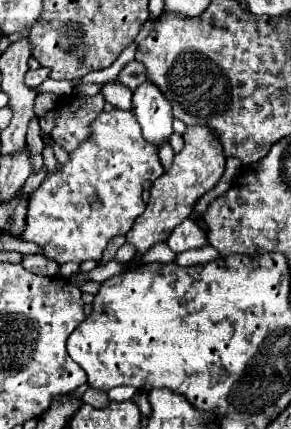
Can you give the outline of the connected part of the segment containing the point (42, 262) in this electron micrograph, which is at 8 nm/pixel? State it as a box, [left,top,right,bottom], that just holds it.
[20,254,58,276]

